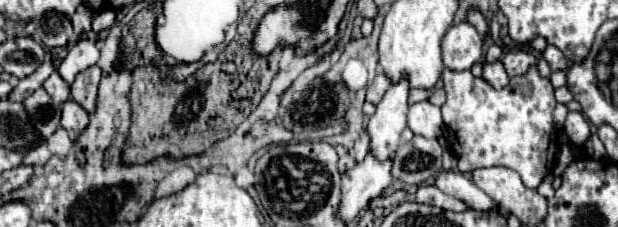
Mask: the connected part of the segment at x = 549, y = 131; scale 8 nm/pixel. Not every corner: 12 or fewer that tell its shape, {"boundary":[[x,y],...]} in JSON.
{"boundary":[[537,67],[501,91],[443,69],[459,171],[499,165],[539,187],[559,151]]}

